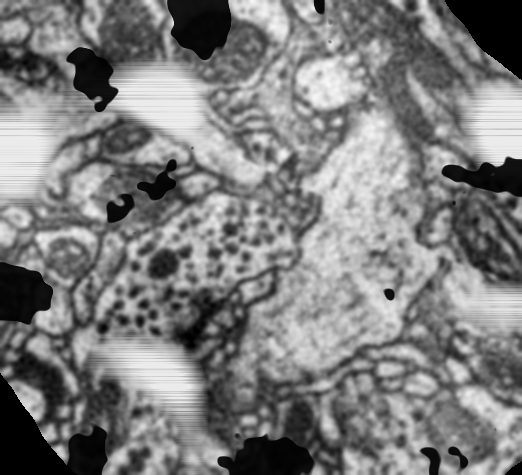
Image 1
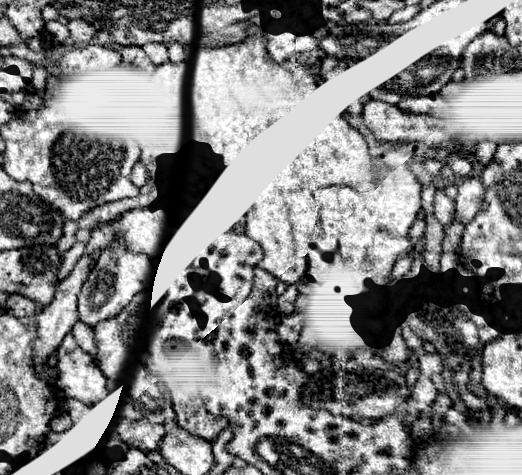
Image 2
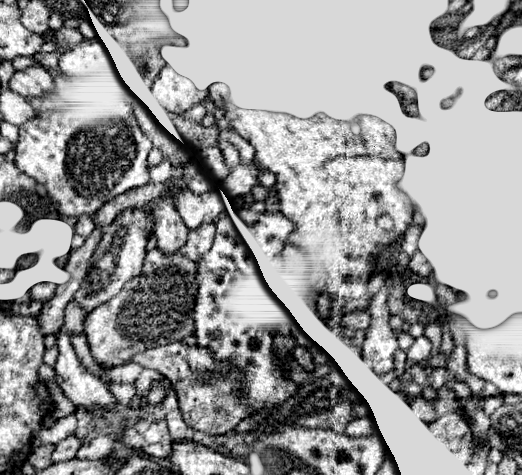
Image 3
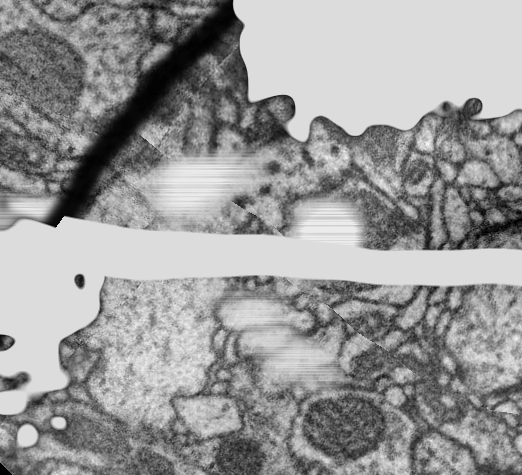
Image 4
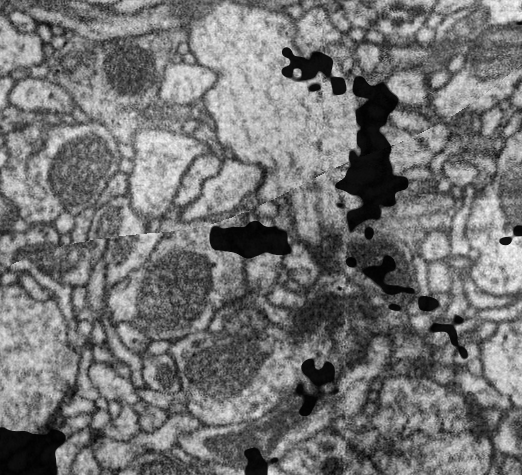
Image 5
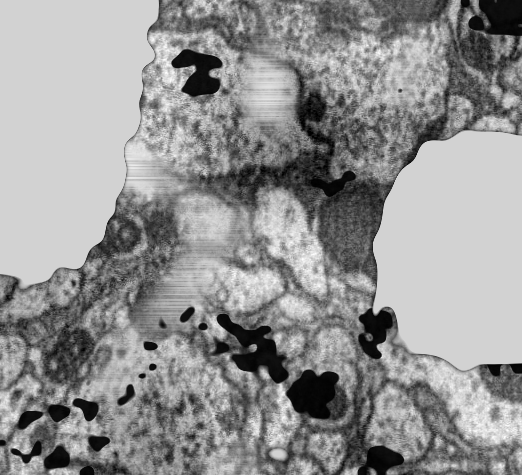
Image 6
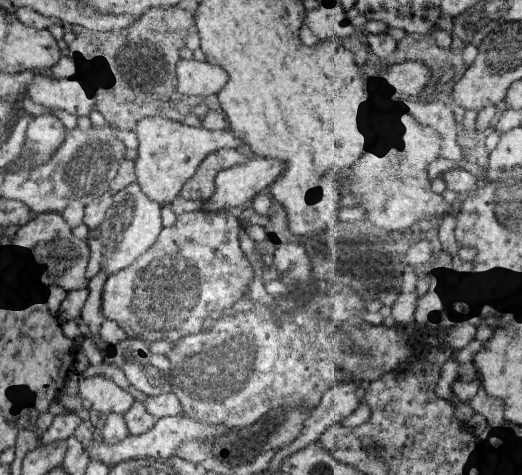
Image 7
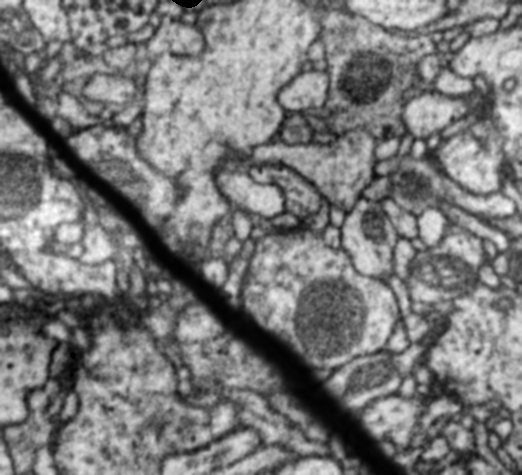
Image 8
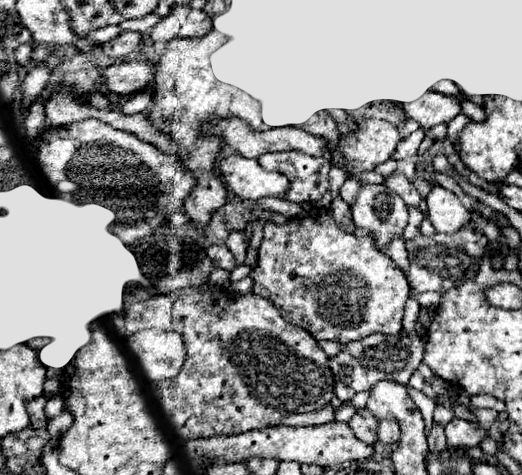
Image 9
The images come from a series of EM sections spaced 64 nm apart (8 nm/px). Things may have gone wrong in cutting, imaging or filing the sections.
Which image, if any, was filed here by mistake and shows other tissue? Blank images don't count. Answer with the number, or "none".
6

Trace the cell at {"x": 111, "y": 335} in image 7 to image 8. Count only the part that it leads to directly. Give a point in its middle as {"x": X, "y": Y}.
{"x": 397, "y": 343}

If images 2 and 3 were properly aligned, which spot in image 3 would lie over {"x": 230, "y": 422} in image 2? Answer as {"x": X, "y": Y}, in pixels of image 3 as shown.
{"x": 235, "y": 423}

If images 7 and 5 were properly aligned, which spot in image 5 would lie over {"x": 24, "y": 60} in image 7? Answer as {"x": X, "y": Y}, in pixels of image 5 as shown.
{"x": 12, "y": 65}

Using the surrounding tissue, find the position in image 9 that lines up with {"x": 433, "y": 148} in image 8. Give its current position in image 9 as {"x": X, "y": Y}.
{"x": 443, "y": 136}

